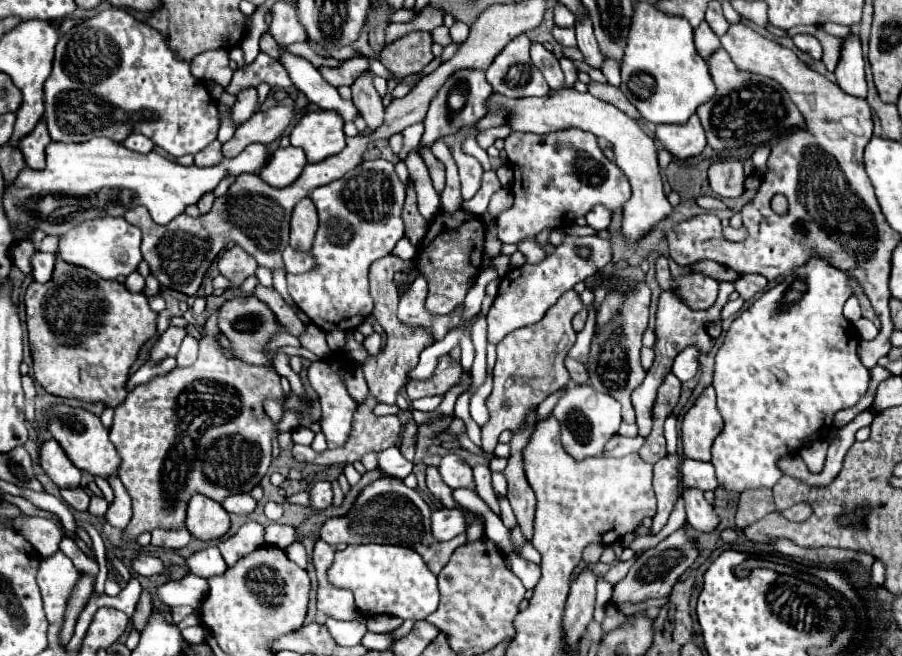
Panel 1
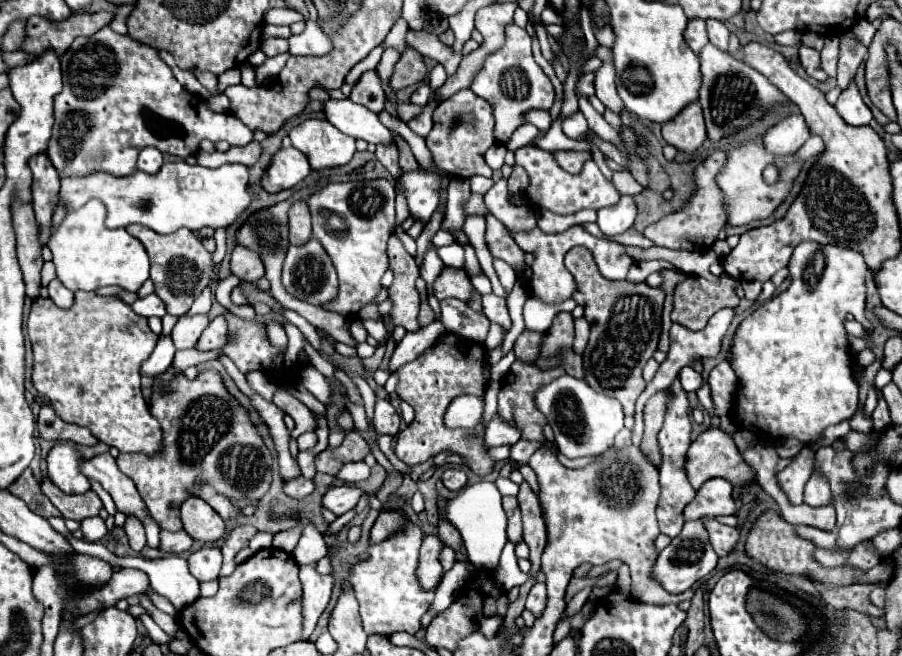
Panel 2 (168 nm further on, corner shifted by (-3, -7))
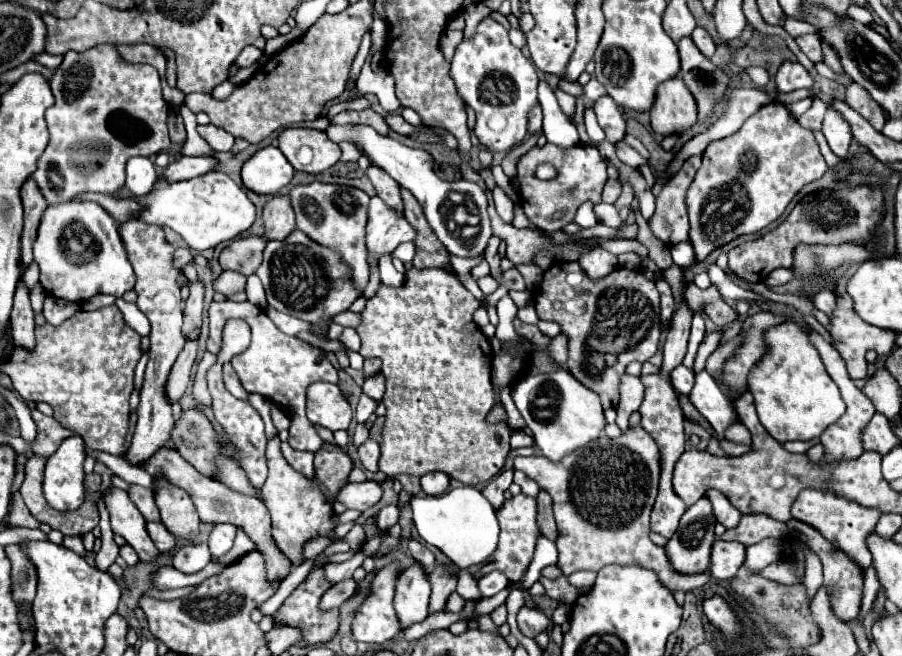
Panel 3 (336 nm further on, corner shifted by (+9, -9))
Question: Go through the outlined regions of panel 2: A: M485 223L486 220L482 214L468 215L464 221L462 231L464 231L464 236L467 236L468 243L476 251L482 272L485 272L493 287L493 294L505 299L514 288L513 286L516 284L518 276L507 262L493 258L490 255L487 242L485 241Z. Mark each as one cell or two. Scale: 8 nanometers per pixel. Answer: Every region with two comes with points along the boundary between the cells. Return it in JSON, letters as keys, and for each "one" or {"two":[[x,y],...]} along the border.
{"A":{"two":[[494,258],[492,265],[495,274],[507,294]]}}

